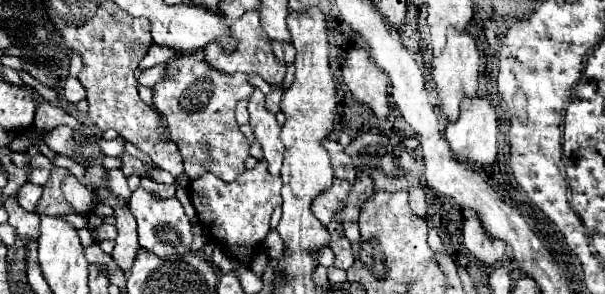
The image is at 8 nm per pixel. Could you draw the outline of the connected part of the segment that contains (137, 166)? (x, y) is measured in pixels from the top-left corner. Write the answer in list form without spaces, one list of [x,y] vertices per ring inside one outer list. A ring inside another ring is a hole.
[[[123,154],[123,156],[119,156],[119,160],[123,162],[123,174],[125,176],[139,176],[139,178],[151,178],[149,174],[147,174],[147,168],[143,166],[143,162],[141,160],[137,160],[137,158],[133,158],[133,156],[129,156],[129,154]]]

